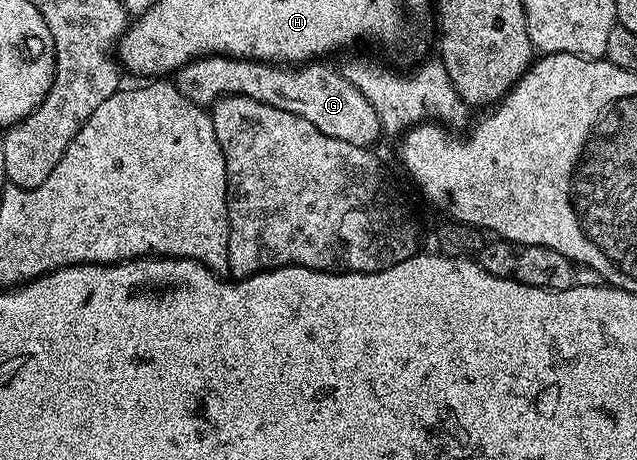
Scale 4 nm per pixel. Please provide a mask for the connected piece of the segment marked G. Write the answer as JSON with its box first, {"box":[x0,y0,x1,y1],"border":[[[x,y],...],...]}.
{"box":[175,54,383,147],"border":[[[206,54],[203,58],[194,58],[182,66],[175,78],[175,85],[196,106],[212,107],[219,98],[228,94],[251,96],[263,104],[295,112],[303,120],[311,120],[323,136],[335,136],[335,140],[347,140],[347,144],[372,147],[377,137],[382,137],[383,127],[375,108],[367,101],[367,96],[348,82],[340,69],[332,70],[313,60],[298,68],[293,64],[274,64],[255,62],[252,58],[231,58],[227,54]]]}

